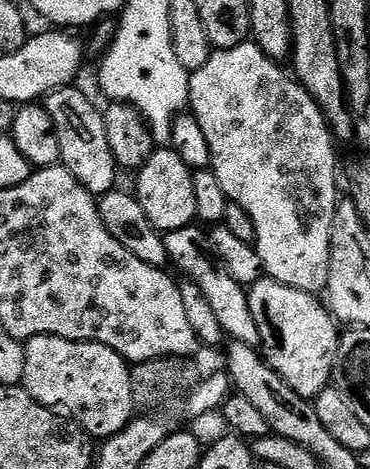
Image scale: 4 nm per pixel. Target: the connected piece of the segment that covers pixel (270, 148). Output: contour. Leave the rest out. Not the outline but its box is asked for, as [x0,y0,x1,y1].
[188,41,340,293]

